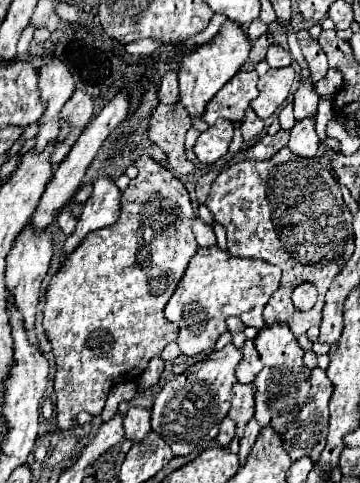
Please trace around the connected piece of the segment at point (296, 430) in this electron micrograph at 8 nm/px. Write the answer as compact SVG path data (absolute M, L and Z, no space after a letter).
M313 368L311 370L311 392L309 392L309 400L305 406L301 406L295 422L289 426L285 440L283 440L283 448L287 450L287 454L291 456L291 460L299 460L303 456L309 456L313 462L319 460L319 454L325 448L325 438L327 438L327 426L329 426L329 408L327 402L333 394L333 384L329 382L325 370L321 368Z

